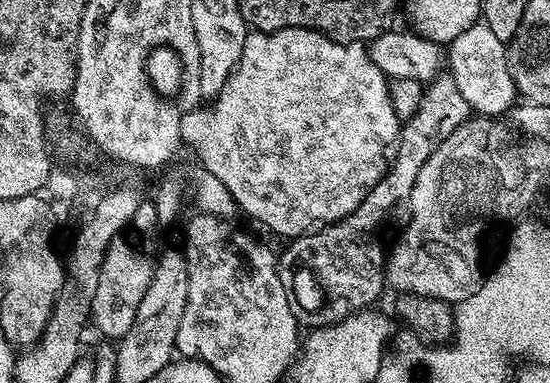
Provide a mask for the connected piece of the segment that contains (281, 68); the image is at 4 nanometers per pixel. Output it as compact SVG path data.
M278 29L272 33L248 32L244 51L240 61L228 77L219 95L210 102L208 109L191 109L179 118L179 136L182 144L187 145L199 156L199 161L206 172L217 175L229 193L233 195L235 204L243 209L255 221L268 225L275 233L280 233L286 239L302 237L304 233L312 232L316 227L332 225L343 217L350 215L367 197L384 173L389 168L389 158L399 144L401 122L397 111L393 111L391 102L391 86L388 77L373 63L368 46L363 43L344 43L333 41L317 29Z

